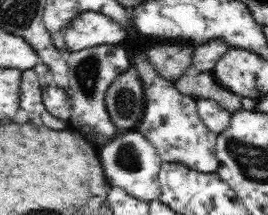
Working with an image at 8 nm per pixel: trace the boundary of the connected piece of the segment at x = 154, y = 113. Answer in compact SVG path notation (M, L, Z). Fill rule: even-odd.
M137 46L133 50L135 52L129 56L129 62L144 84L146 100L144 117L135 129L141 132L157 149L164 162L183 164L189 169L201 173L215 173L219 167L219 160L216 156L218 136L201 121L197 112L197 99L181 94L174 87L174 83L159 76L155 72L155 68L148 62L145 49Z

